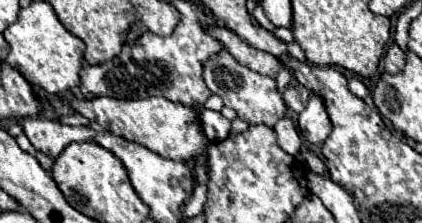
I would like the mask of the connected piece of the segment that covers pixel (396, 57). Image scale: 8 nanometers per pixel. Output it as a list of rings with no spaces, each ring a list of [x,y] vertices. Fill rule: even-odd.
[[[390,44],[386,56],[384,56],[384,68],[388,74],[400,74],[404,70],[404,64],[406,64],[406,54],[396,46],[396,44]]]

